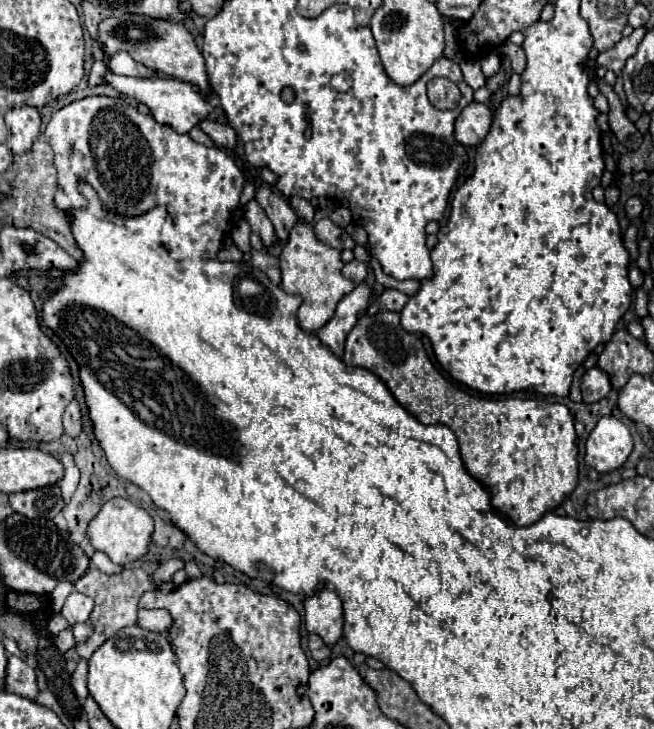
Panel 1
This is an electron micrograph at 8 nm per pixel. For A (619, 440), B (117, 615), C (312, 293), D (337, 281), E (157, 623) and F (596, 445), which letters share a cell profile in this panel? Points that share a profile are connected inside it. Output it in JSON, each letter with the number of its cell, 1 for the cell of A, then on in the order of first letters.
{"A":1,"B":2,"C":3,"D":3,"E":4,"F":1}

